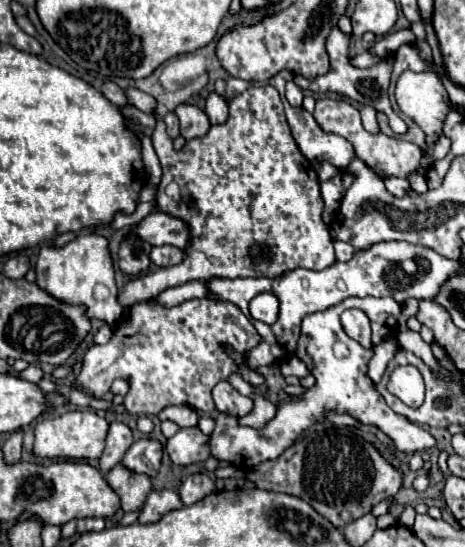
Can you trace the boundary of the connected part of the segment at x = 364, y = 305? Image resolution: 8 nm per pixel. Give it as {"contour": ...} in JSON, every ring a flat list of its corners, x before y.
{"contour":[[350,296,328,310,308,314,308,318,304,318,304,322,302,322,298,346,304,346,304,352,300,358,306,362,310,374,316,378,316,384,312,388,308,388,302,396,290,398,284,404,280,404,276,418,270,420,260,430,250,428,250,426,240,426,236,416,220,414,216,418,216,428,210,436,212,456,216,456,218,460,226,460,232,466,250,470,264,460,278,458,286,448,290,448,296,442,296,438,304,430,308,430,314,422,320,422,326,412,338,412,338,414,346,412,362,424,378,426,394,442,396,450,404,452,404,454,422,452,422,450,428,450,436,444,428,430,424,430,424,428,412,424,408,418,396,414,392,408,388,408,384,398,376,392,372,380,366,374,366,370,368,370,366,366,368,366,368,358,372,358,372,350,362,348,356,340,352,340,342,330,340,314,346,308,364,310,364,314,370,318,372,342,380,342,380,338,384,338,386,332,392,332,398,328,398,318,400,318,400,310,402,310,402,306,394,298,374,298,374,296,356,298,356,296]]}

